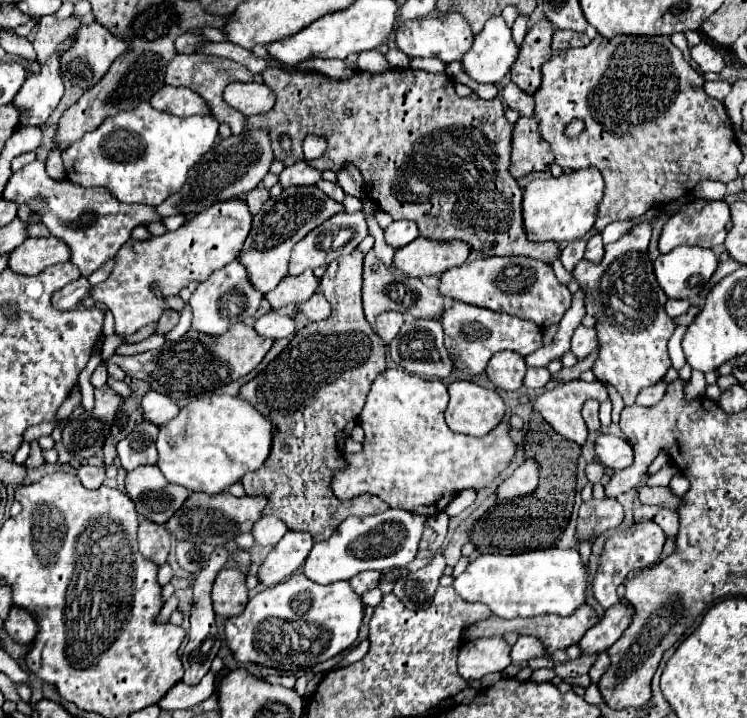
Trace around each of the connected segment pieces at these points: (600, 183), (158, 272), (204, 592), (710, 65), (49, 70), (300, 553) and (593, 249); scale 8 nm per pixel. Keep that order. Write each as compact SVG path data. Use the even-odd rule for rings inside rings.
M594 166L584 170L572 170L560 178L532 180L524 190L522 210L524 210L524 228L532 240L554 240L574 242L584 238L596 224L598 204L604 198L604 178L602 172Z
M228 200L220 206L212 206L212 210L204 210L196 214L192 220L182 224L174 232L166 232L164 236L150 238L144 242L132 240L120 248L116 256L116 266L106 278L106 282L92 286L92 298L104 302L116 320L116 332L122 336L130 336L142 326L150 322L158 322L162 312L166 310L164 302L156 298L152 284L158 284L164 298L176 296L190 282L204 282L214 270L226 266L236 260L244 240L250 232L252 214L244 200Z
M222 546L214 548L212 558L208 560L208 566L196 576L194 586L192 586L192 590L194 590L194 604L192 604L192 618L190 618L192 630L190 630L188 644L186 644L184 652L182 652L182 666L184 666L184 678L182 678L182 682L188 684L188 686L196 686L202 680L202 676L210 670L210 664L216 658L218 648L222 644L222 636L218 634L216 622L214 622L214 616L216 614L214 614L214 608L212 608L210 592L212 592L212 586L214 586L214 580L216 580L218 572L224 568L226 560L228 560L228 552Z
M700 42L698 46L692 46L690 58L702 68L702 72L720 72L726 66L724 58L708 42Z
M70 34L66 40L62 40L56 52L42 66L40 74L30 74L22 84L20 92L14 98L14 104L18 108L24 108L24 114L20 118L22 126L44 124L50 112L58 106L64 94L64 84L60 76L60 58L66 50L72 48L74 42L76 42L76 34Z
M286 532L260 566L260 582L266 586L274 586L288 578L294 570L304 566L304 560L308 558L312 546L314 540L308 532Z
M594 234L590 240L588 240L588 246L586 246L586 254L584 258L588 262L594 262L594 264L600 264L604 256L604 244L602 244L602 236L600 234Z

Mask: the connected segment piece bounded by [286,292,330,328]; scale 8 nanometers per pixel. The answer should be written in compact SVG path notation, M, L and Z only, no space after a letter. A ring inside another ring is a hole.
M316 292L310 300L302 304L292 304L286 308L286 314L298 324L298 328L308 326L312 322L324 320L330 316L330 302L324 298L324 294Z

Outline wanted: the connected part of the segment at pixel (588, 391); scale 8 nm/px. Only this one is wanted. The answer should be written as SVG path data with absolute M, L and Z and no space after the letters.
M570 380L554 390L546 390L544 394L536 396L534 410L538 410L558 434L582 446L588 436L588 428L580 414L582 404L589 399L602 403L608 398L608 392L600 382L588 384L582 380Z

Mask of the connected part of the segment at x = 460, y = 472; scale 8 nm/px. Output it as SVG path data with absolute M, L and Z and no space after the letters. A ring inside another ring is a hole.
M386 370L384 374L380 374L380 378L376 378L376 382L372 384L370 392L368 392L368 400L366 400L366 406L358 418L360 426L364 428L364 442L362 442L362 452L358 454L346 454L344 460L346 460L346 468L342 470L336 470L334 476L332 476L332 492L338 500L352 500L356 496L362 496L362 494L374 494L378 498L382 498L390 508L400 508L400 510L406 510L406 512L414 512L414 514L422 514L422 516L436 516L440 512L446 510L446 506L450 504L450 500L460 494L462 490L480 490L480 488L486 488L494 482L494 478L498 478L506 468L508 464L514 460L516 456L516 450L518 450L518 444L510 438L510 424L508 422L500 422L490 434L482 436L482 438L474 438L474 436L464 436L464 434L456 434L452 432L446 422L444 422L444 410L446 410L446 404L448 404L448 386L440 380L424 380L420 376L414 376L414 374L406 374L402 370Z

